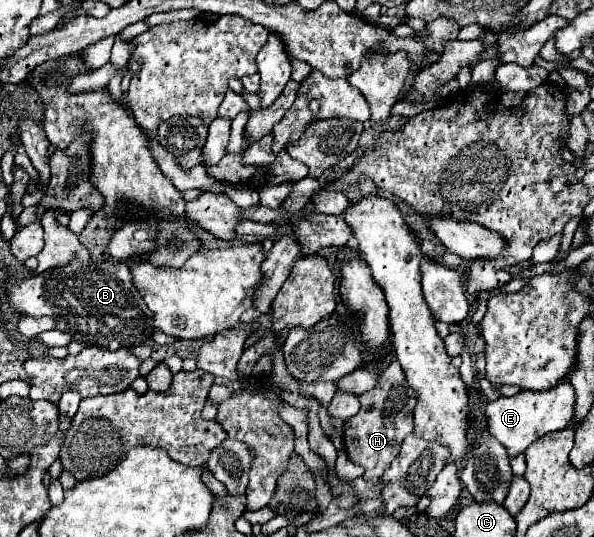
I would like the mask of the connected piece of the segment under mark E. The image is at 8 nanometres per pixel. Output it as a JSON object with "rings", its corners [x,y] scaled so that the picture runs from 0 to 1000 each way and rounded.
{"rings":[[[943,708],[926,726],[902,726],[902,730],[879,726],[859,741],[842,737],[818,756],[822,801],[842,827],[852,831],[859,849],[869,849],[872,842],[882,842],[899,819],[906,819],[919,804],[953,797],[966,775],[966,752],[970,752],[970,734],[956,708]]]}

